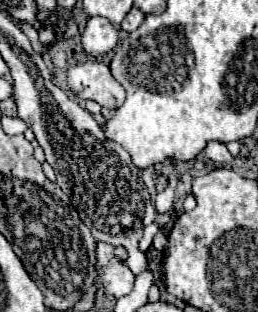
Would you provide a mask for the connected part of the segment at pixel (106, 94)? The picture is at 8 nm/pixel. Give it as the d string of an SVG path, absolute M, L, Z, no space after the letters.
M83 62L67 68L67 84L81 100L93 100L103 108L115 110L125 100L123 86L111 76L109 66L103 62Z

